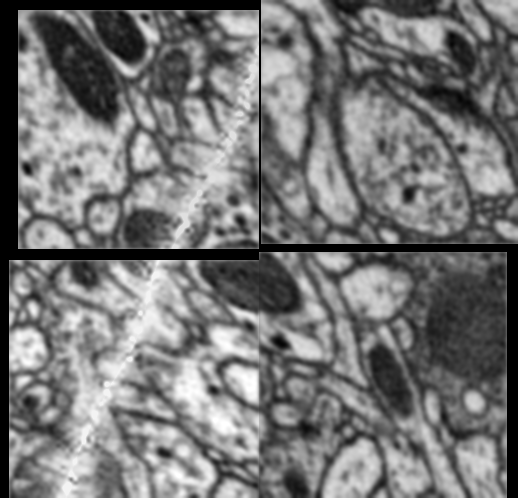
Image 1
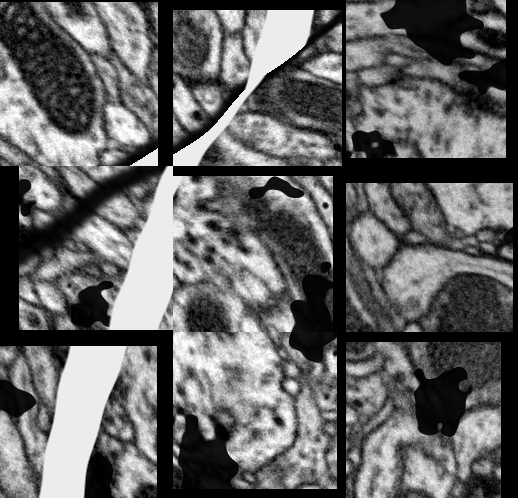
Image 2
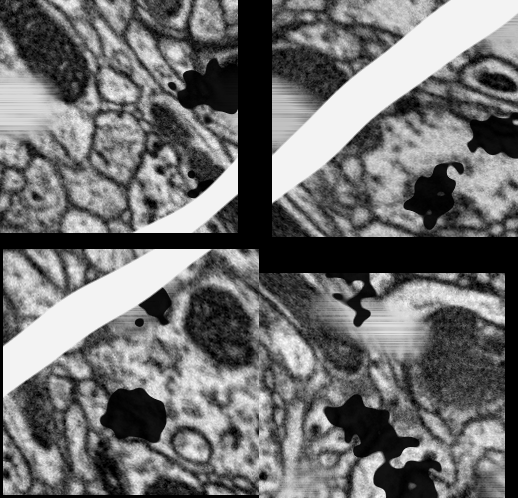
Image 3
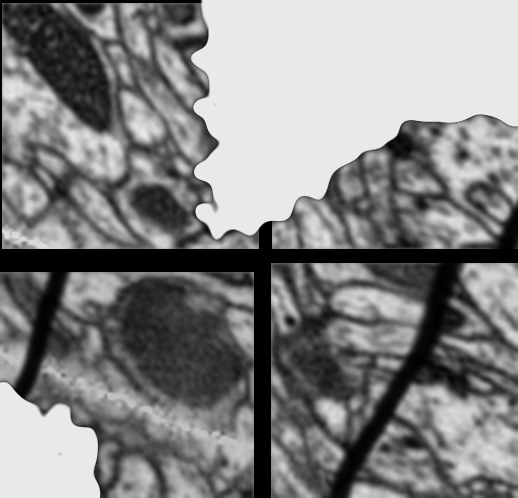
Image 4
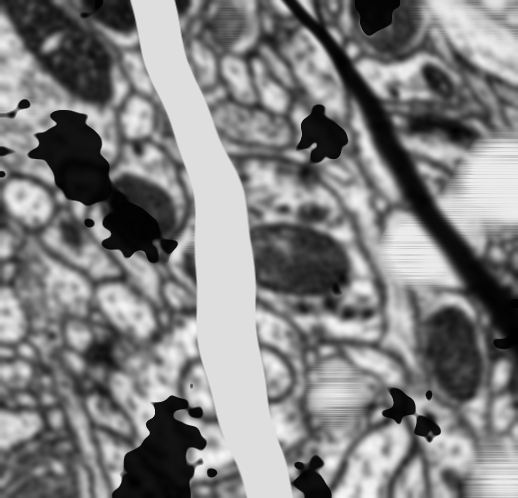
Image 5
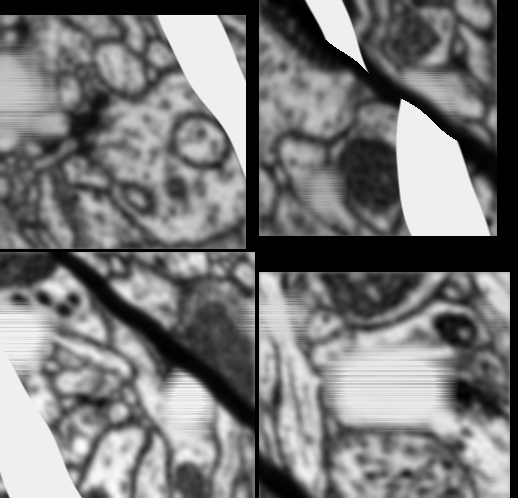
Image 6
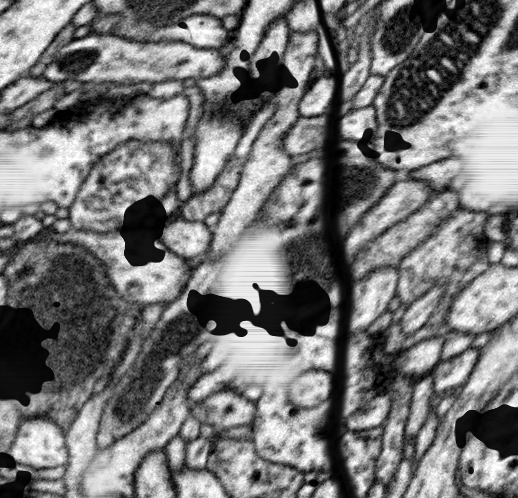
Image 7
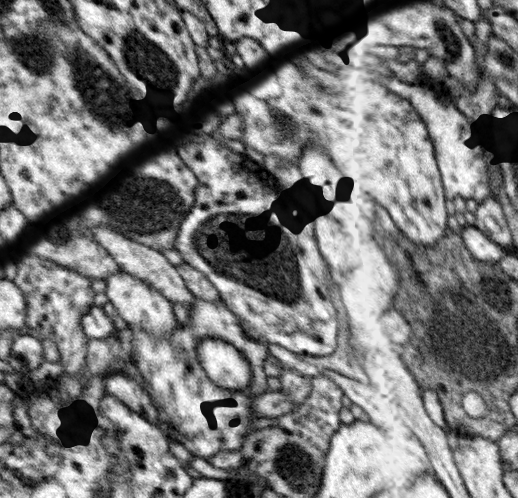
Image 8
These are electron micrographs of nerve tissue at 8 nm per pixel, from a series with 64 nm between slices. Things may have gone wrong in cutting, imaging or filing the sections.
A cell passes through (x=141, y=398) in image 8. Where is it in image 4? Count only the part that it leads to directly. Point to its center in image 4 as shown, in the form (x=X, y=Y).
(x=414, y=179)

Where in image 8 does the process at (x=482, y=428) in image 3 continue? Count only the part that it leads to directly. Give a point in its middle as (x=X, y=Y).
(x=478, y=461)

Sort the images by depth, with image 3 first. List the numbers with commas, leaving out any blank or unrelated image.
3, 2, 4, 7, 6, 5, 1, 8

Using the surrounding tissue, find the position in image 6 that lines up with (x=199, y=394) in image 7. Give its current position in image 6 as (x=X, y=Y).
(x=119, y=368)

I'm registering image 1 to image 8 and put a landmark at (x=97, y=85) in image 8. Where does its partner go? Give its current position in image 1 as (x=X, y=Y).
(x=79, y=61)

